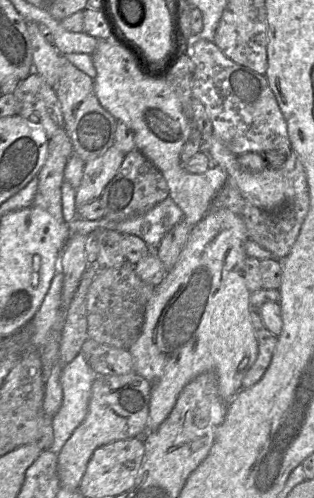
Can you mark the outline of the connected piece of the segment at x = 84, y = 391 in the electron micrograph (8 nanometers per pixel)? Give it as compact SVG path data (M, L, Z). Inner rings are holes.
M80 352L61 371L62 404L52 417L53 443L49 450L58 454L88 412L91 387L97 374Z

